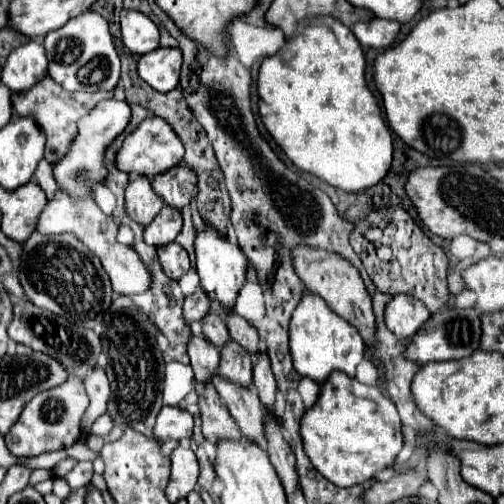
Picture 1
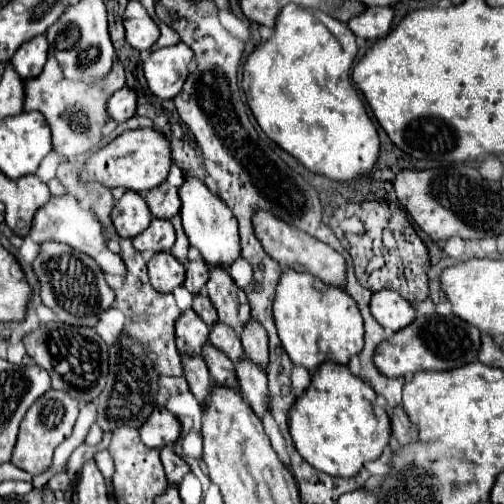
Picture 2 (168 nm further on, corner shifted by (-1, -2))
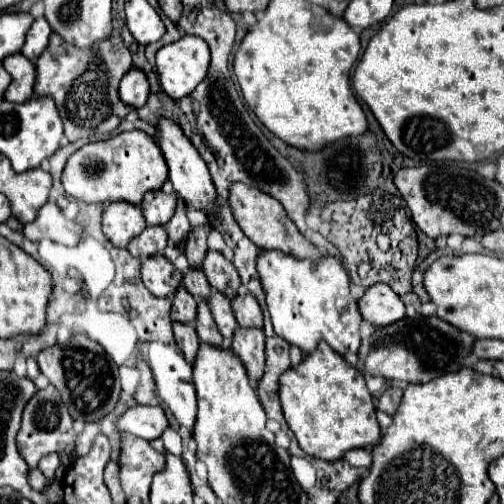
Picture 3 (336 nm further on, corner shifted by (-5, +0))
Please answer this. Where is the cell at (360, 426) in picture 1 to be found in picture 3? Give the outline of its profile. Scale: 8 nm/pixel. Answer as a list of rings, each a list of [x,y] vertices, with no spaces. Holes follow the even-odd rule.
[[[320,341],[316,353],[306,355],[298,367],[282,375],[280,403],[300,449],[310,457],[334,463],[344,459],[352,449],[374,447],[382,437],[364,375],[348,365],[334,349],[328,349],[324,341]]]

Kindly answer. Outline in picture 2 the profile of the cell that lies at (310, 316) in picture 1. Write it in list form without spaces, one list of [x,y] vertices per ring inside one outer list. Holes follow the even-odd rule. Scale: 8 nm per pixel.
[[[286,269],[280,275],[272,311],[282,347],[292,363],[306,367],[310,373],[324,361],[346,365],[348,359],[364,347],[364,325],[356,301],[344,289],[328,285],[306,271]]]

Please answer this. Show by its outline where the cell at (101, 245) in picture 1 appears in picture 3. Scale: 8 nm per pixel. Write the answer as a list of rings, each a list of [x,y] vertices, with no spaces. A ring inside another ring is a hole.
[[[46,203],[36,221],[24,225],[24,235],[30,241],[42,241],[42,239],[52,239],[60,245],[74,247],[80,243],[84,233],[84,227],[80,227],[76,221],[64,217],[62,209],[56,203]]]

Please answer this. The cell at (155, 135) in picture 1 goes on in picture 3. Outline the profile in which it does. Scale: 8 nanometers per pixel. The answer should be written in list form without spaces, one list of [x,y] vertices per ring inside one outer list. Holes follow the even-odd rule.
[[[126,131],[108,141],[88,143],[66,163],[62,185],[68,195],[86,203],[112,203],[118,199],[140,205],[146,191],[160,189],[168,179],[168,167],[158,143],[144,131]]]

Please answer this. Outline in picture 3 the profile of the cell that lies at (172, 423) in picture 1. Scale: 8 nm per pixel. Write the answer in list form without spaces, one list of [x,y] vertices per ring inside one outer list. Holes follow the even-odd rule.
[[[136,405],[118,417],[116,427],[118,427],[118,431],[126,431],[126,433],[132,433],[146,441],[154,441],[166,429],[170,429],[170,423],[160,405],[156,405],[156,407]]]

